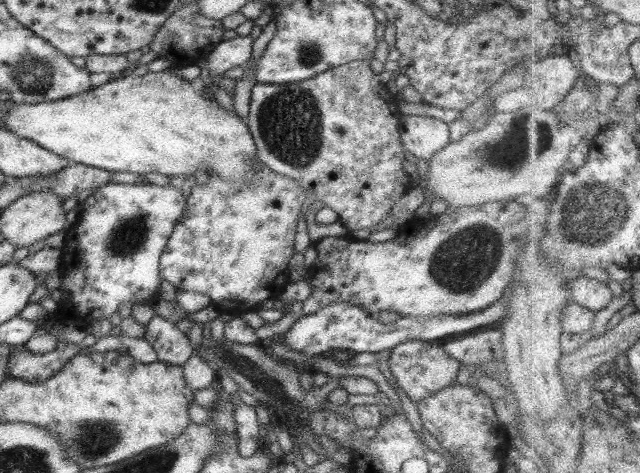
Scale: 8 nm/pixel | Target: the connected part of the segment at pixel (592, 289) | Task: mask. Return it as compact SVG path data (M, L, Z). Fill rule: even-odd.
M582 275L577 280L569 282L572 300L582 306L587 306L598 312L604 310L610 302L613 302L612 290L606 282L587 278Z

